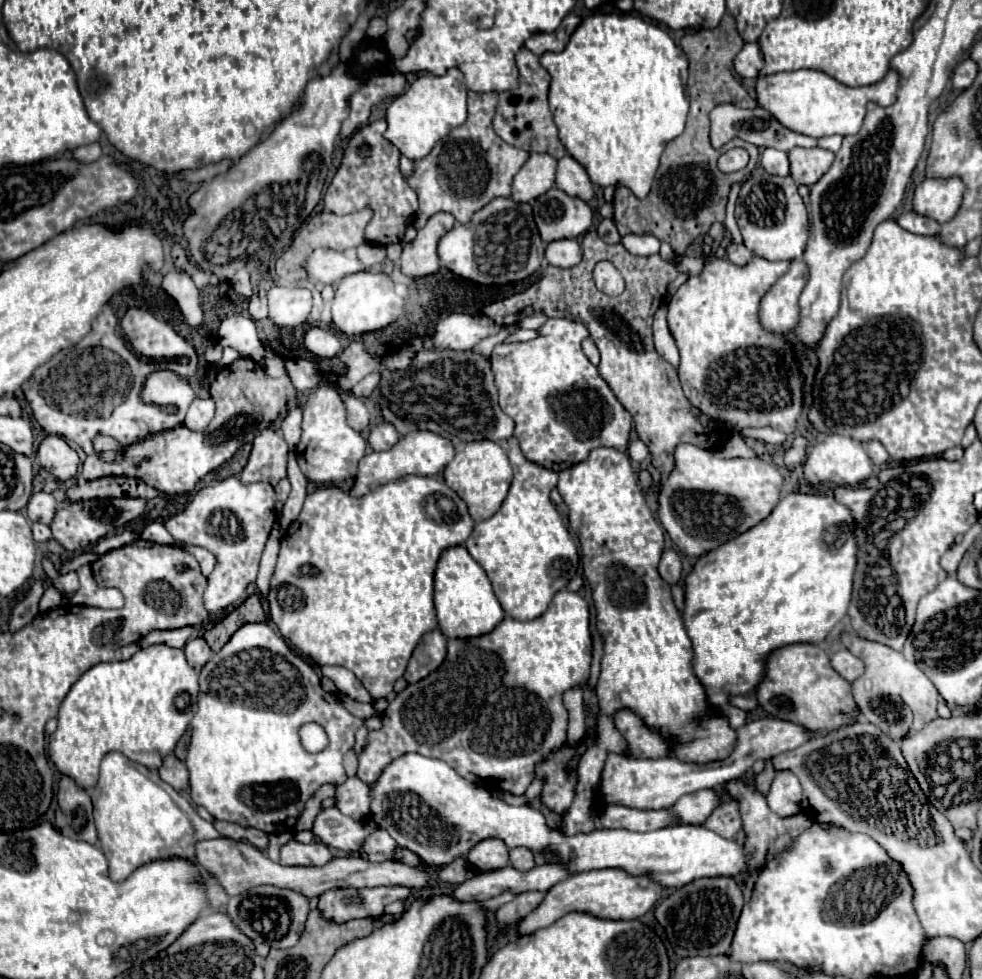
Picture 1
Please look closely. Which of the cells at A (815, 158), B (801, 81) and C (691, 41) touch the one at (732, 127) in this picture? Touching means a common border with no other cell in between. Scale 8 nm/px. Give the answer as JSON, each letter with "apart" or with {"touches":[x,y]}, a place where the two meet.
{"A":{"touches":[802,146]},"B":{"touches":[785,125]},"C":{"touches":[709,119]}}

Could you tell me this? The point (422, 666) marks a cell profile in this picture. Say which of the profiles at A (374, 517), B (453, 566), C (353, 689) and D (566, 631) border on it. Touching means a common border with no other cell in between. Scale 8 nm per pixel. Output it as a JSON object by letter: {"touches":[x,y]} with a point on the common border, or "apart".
{"A":{"touches":[414,649]},"B":{"touches":[442,633]},"C":"apart","D":{"touches":[436,668]}}

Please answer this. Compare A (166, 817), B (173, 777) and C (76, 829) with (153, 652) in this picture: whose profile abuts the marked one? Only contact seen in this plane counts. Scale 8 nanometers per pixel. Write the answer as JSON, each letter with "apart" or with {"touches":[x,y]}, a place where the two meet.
{"A":{"touches":[127,758]},"B":{"touches":[162,760]},"C":{"touches":[74,782]}}

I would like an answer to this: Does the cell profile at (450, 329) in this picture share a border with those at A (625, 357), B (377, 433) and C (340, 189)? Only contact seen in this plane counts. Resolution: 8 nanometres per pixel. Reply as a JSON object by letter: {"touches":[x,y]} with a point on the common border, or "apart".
{"A":{"touches":[491,319]},"B":"apart","C":"apart"}

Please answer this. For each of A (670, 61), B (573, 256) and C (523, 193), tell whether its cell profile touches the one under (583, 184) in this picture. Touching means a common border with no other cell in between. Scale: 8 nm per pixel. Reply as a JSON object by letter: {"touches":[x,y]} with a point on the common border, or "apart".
{"A":{"touches":[582,167]},"B":"apart","C":{"touches":[555,173]}}

